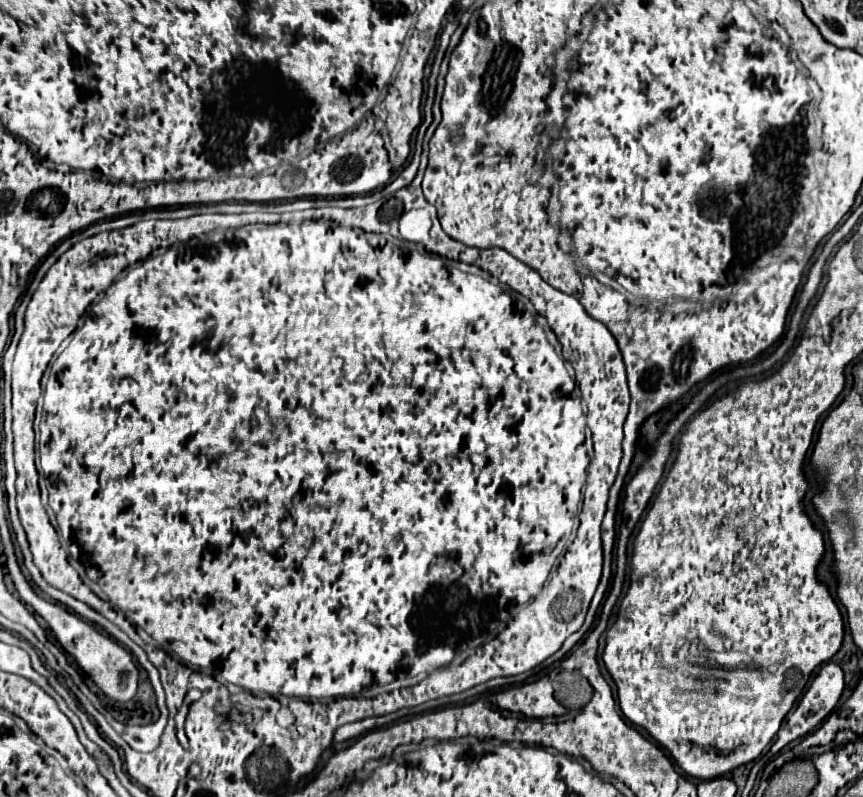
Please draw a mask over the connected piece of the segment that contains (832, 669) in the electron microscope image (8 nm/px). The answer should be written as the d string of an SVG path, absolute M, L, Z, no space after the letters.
M835 663L823 665L819 669L819 673L815 675L815 679L811 681L811 685L807 687L807 691L801 695L801 699L795 705L795 709L785 717L785 723L781 725L781 729L779 729L773 745L769 749L769 755L771 757L777 755L785 745L789 745L791 741L795 741L795 739L807 735L811 729L815 729L835 709L835 705L837 705L837 701L841 697L841 691L843 691L843 671L841 671L841 667L835 665Z

